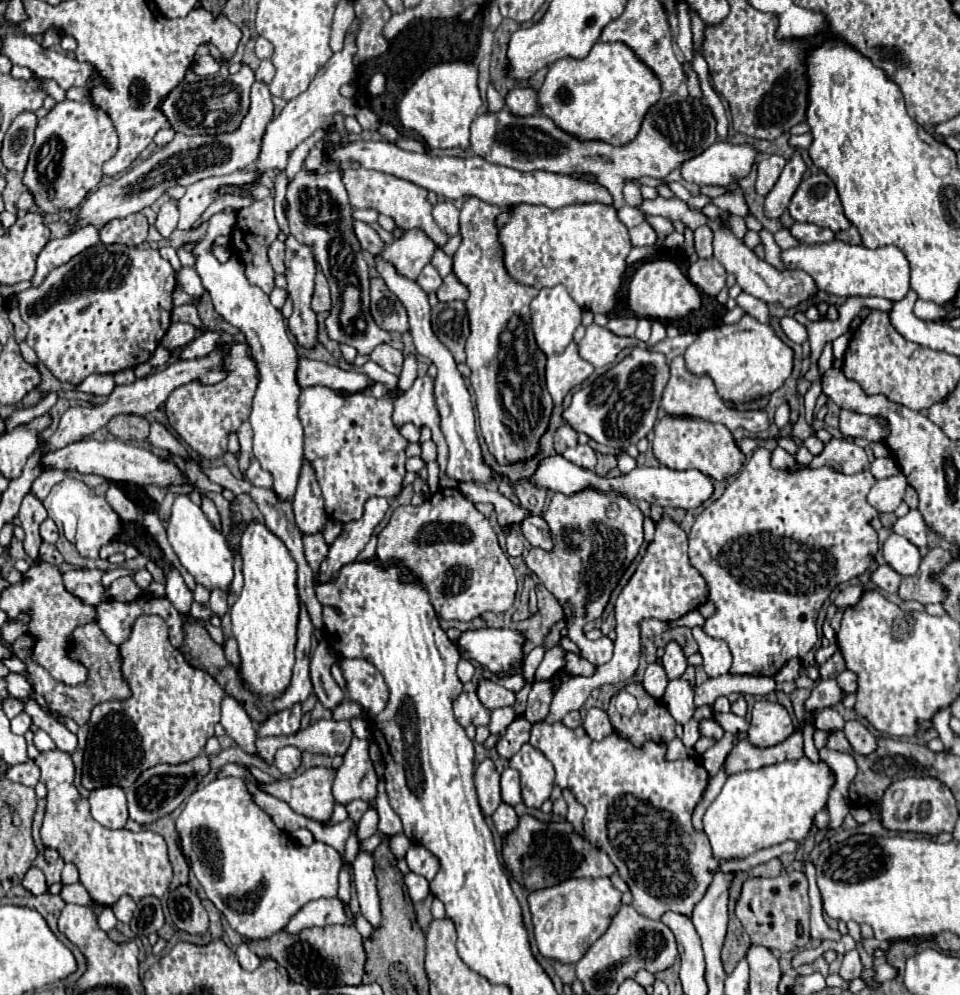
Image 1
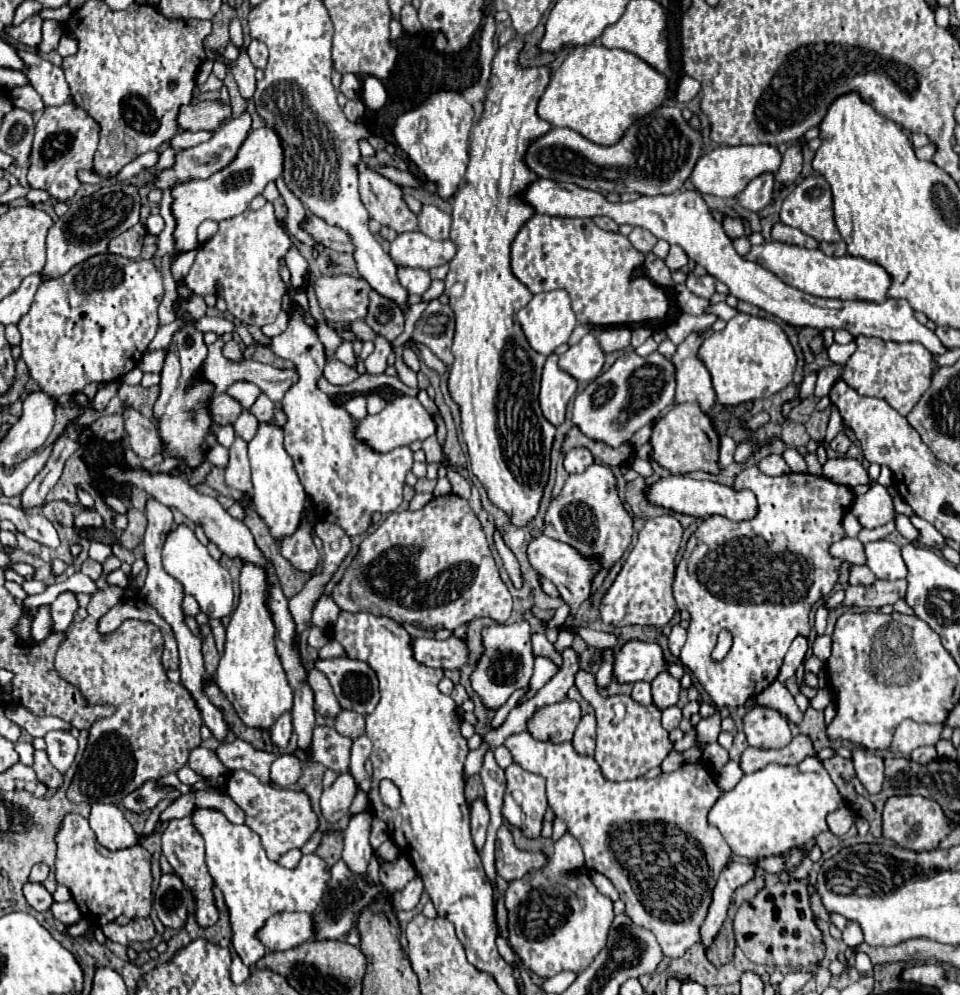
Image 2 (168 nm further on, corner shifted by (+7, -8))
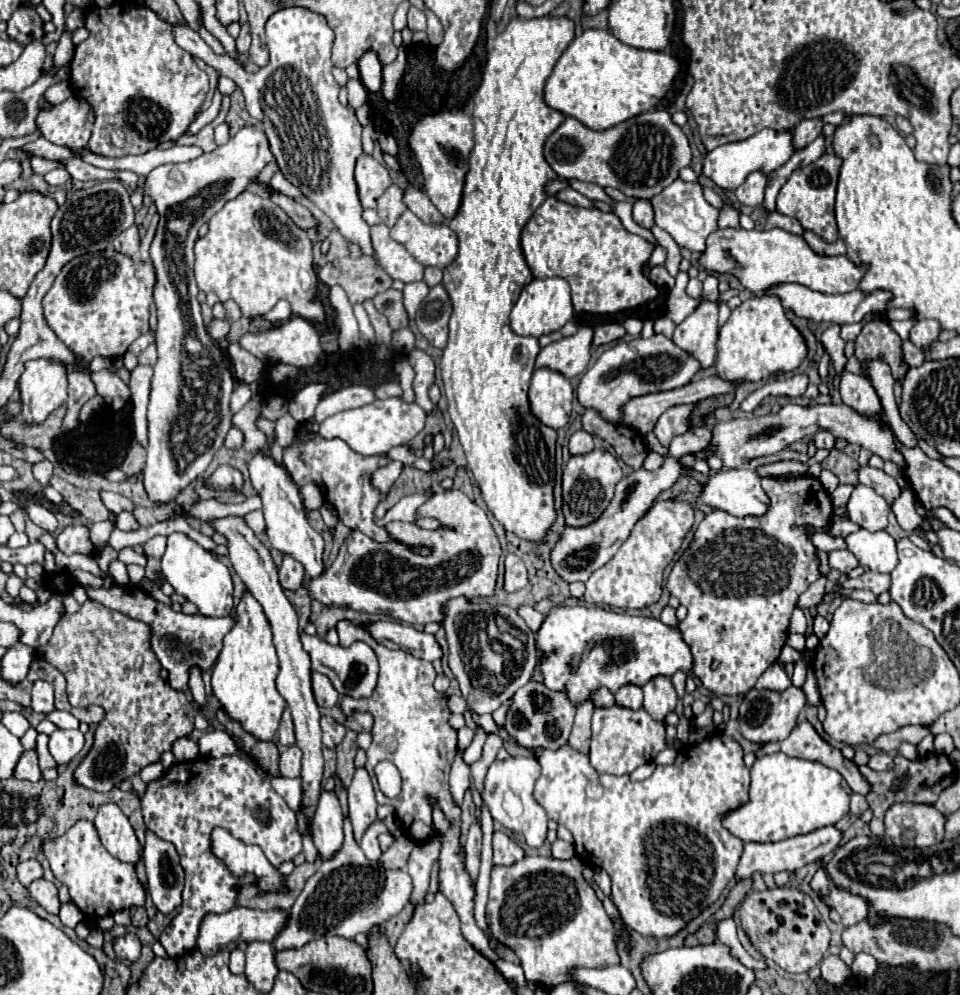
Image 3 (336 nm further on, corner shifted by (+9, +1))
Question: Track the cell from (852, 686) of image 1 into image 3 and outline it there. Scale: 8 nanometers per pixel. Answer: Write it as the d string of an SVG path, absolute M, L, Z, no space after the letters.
M787 688L783 694L773 692L773 690L751 690L745 694L741 706L739 706L739 724L741 724L741 734L755 742L755 744L765 744L765 742L777 742L785 740L789 732L793 730L797 722L799 710L807 704L805 692L801 688Z

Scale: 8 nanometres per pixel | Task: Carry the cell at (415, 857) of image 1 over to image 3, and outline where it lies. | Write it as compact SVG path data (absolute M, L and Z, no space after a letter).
M349 818L343 824L345 840L343 848L331 856L331 860L323 860L319 870L305 882L305 888L297 896L291 918L285 930L275 938L275 950L301 948L309 940L317 940L321 936L343 936L353 938L355 934L367 934L373 926L383 924L403 910L413 892L413 882L407 870L391 870L379 868L379 864L371 864L363 856L363 850L353 840L353 828Z

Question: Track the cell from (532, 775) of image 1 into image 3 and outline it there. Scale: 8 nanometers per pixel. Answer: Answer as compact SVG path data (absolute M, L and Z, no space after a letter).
M515 756L501 762L495 760L489 766L489 772L485 776L485 790L481 794L493 820L509 828L517 838L517 842L529 844L533 848L539 848L547 836L547 814L543 812L543 808L539 808L539 804L535 804L533 798L533 790L539 774L541 774L541 764L533 756Z

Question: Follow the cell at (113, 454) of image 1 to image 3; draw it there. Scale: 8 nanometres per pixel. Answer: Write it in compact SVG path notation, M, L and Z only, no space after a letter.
M225 516L225 518L213 518L209 520L209 526L227 538L227 548L229 548L229 560L235 568L235 572L241 576L245 582L247 590L257 598L257 602L263 606L265 616L273 628L273 642L277 648L279 656L279 676L277 676L277 690L285 698L287 708L293 714L293 724L295 724L295 738L297 746L303 752L303 770L301 770L301 780L303 780L303 790L305 790L305 810L297 814L299 818L299 832L307 828L307 820L313 818L317 798L321 794L321 780L323 780L323 756L321 756L321 728L319 728L319 706L313 698L311 690L311 662L307 652L301 646L299 640L299 620L295 614L295 608L289 604L281 584L279 584L279 574L277 566L269 554L269 548L253 534L253 530L245 524L243 518L239 516Z

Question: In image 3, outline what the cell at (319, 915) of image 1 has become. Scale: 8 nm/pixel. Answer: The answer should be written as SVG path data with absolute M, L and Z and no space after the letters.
M233 908L225 914L207 914L199 928L197 946L205 956L213 956L219 950L233 950L233 942L253 942L253 940L265 940L271 942L275 936L279 936L279 928L287 924L287 912L283 908L273 910L249 910L249 908Z

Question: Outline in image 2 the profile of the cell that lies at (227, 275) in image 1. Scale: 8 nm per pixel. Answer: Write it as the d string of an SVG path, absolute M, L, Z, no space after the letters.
M259 425L255 439L249 443L249 459L251 459L251 481L253 481L253 505L259 517L271 531L271 537L281 541L297 531L301 525L303 509L305 509L305 491L293 469L293 459L285 453L283 447L283 429L273 425Z

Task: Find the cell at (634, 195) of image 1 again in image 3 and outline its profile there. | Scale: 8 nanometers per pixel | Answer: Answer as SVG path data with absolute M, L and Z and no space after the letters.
M571 180L569 182L577 192L581 192L583 196L587 196L587 198L591 198L591 200L599 200L599 202L607 202L609 204L609 196L605 194L605 190L601 188L601 186L597 186L597 184L587 184L587 182L579 182L579 180Z

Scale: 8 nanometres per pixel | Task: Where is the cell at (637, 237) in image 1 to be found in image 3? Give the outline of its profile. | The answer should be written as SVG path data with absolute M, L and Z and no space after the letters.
M637 200L633 204L633 220L643 228L653 228L653 208L649 200Z

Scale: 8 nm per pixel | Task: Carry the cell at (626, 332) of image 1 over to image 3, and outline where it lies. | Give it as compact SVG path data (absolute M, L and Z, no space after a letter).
M603 324L603 326L597 326L595 328L595 338L593 338L593 346L601 346L601 344L607 344L607 342L615 342L619 338L623 338L627 334L625 326L623 324Z

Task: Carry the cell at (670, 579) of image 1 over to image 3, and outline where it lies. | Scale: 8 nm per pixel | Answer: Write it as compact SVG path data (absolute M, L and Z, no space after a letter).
M665 500L653 504L647 514L635 524L631 536L617 550L617 554L585 582L585 602L597 606L609 606L617 610L645 608L661 598L663 570L681 548L685 534L693 526L693 508L685 502Z

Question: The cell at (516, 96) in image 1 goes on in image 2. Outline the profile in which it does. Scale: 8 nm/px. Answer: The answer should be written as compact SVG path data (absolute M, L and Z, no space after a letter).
M511 39L507 45L499 47L493 57L483 115L471 135L467 173L453 199L451 241L457 245L457 255L451 259L445 277L445 295L449 297L457 323L451 347L455 361L449 367L447 387L451 399L461 411L461 431L471 461L471 473L485 487L489 501L505 511L515 527L529 525L539 511L539 501L549 479L551 445L555 439L555 427L545 421L537 399L541 369L547 357L529 347L521 327L517 325L517 311L533 299L533 293L511 271L511 243L525 221L535 213L535 209L523 199L525 189L537 179L525 163L525 153L535 139L551 129L551 123L537 115L537 103L549 85L551 69L519 65L523 45L523 39Z

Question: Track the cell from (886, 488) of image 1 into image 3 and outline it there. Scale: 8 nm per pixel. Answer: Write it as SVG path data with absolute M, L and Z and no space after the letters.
M855 486L849 502L847 502L849 520L859 524L861 528L869 532L885 530L887 516L889 516L889 504L879 496L871 486Z

